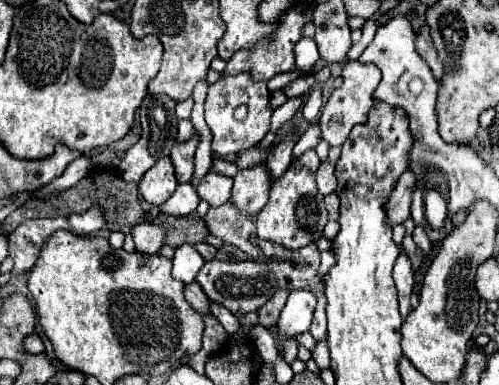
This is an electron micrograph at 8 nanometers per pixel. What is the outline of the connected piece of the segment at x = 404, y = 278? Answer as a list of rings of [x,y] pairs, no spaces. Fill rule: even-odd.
[[[401,251],[401,255],[397,257],[397,263],[393,267],[393,279],[399,291],[399,307],[401,307],[401,315],[407,317],[411,307],[409,307],[409,295],[413,291],[413,269],[411,269],[411,261],[407,257],[405,251]]]

